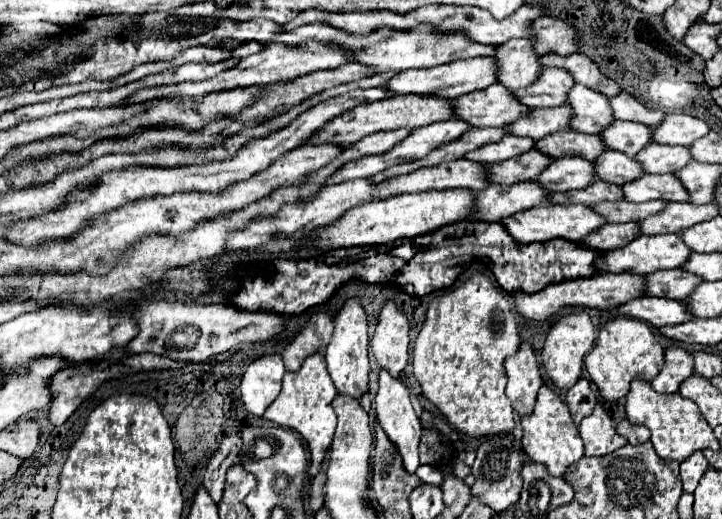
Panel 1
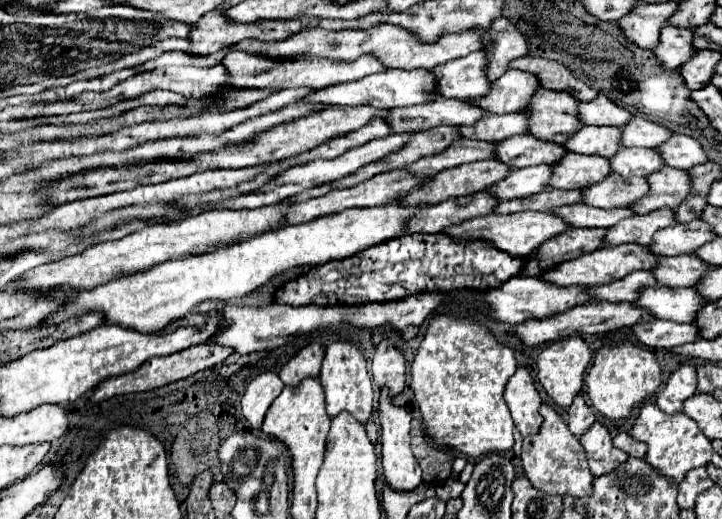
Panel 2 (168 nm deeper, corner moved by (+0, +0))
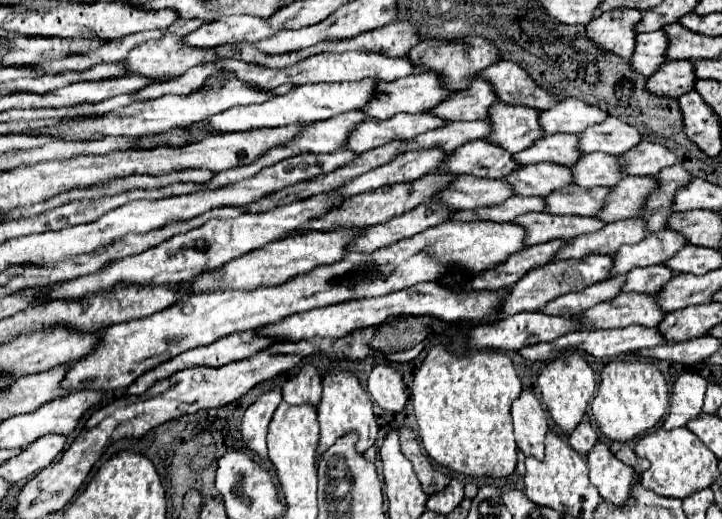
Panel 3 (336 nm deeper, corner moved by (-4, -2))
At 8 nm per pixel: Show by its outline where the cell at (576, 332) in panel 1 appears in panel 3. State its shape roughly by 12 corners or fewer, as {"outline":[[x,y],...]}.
{"outline":[[564,353],[538,377],[542,401],[564,433],[596,389],[582,353]]}

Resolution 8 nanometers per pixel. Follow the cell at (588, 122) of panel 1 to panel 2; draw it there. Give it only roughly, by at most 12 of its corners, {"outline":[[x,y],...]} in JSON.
{"outline":[[538,89],[528,107],[528,133],[564,143],[582,123],[578,99]]}

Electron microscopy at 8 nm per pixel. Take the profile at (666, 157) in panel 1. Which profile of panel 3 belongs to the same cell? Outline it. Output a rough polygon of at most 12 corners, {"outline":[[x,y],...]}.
{"outline":[[588,153],[574,167],[580,187],[614,187],[618,155]]}

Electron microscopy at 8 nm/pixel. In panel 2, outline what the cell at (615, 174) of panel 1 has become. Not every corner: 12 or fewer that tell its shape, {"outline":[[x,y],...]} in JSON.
{"outline":[[566,153],[552,165],[548,185],[582,189],[610,175],[606,159]]}

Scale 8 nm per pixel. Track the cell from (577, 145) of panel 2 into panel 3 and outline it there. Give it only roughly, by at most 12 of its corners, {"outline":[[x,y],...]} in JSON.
{"outline":[[546,135],[514,155],[520,165],[574,165],[578,135]]}

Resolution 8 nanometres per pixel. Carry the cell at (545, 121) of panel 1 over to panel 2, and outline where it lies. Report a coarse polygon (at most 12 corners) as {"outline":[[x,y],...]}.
{"outline":[[526,113],[484,115],[458,135],[498,141],[526,133]]}

